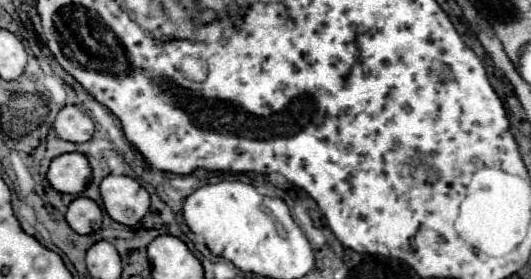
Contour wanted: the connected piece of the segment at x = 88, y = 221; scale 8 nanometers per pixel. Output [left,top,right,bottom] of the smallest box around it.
[65,198,101,234]

